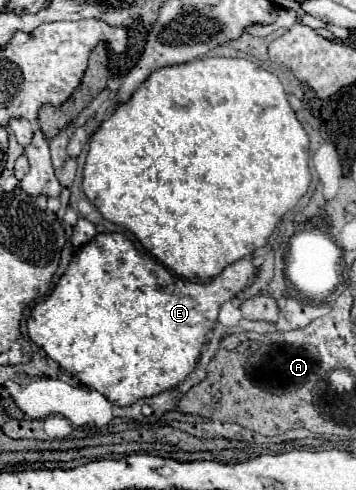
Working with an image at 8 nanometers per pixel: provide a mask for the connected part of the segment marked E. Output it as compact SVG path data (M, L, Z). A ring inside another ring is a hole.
M120 232L96 234L70 260L66 272L54 286L52 294L34 306L28 318L28 336L54 362L60 364L80 384L104 394L116 406L132 406L140 398L156 396L184 382L194 370L202 344L216 324L220 306L230 300L256 274L250 258L226 266L208 284L184 280L160 264L152 255L138 255L136 246Z

